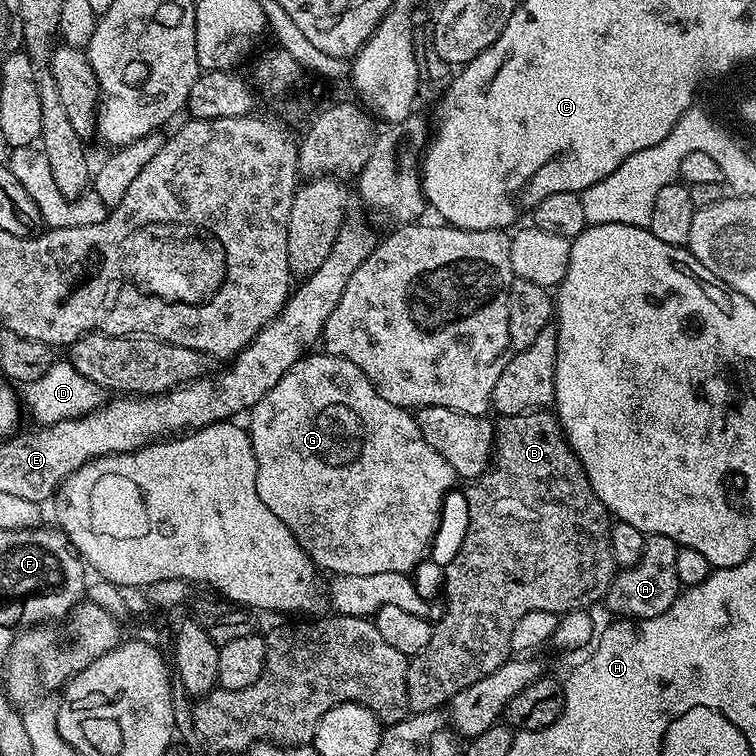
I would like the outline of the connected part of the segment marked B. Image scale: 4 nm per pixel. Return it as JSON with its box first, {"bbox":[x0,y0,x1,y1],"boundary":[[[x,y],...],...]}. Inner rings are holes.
{"bbox":[406,411,617,712],"boundary":[[[551,411],[527,412],[517,416],[500,416],[494,424],[494,451],[490,457],[490,467],[476,480],[467,485],[466,495],[469,502],[469,526],[462,539],[461,549],[455,554],[453,560],[442,568],[444,574],[444,613],[435,621],[430,634],[430,642],[426,650],[422,650],[417,656],[411,657],[406,670],[406,694],[408,695],[408,707],[412,712],[434,712],[443,709],[458,694],[458,690],[466,690],[466,686],[474,686],[478,678],[486,678],[486,674],[494,674],[498,666],[502,666],[513,655],[510,646],[510,637],[514,631],[514,625],[530,614],[530,610],[550,610],[557,614],[563,614],[580,609],[591,609],[591,604],[596,604],[608,595],[608,587],[617,574],[614,554],[610,550],[610,513],[608,507],[594,494],[590,482],[586,478],[586,470],[582,462],[572,452],[568,445],[568,438],[560,429],[560,421]]]}

